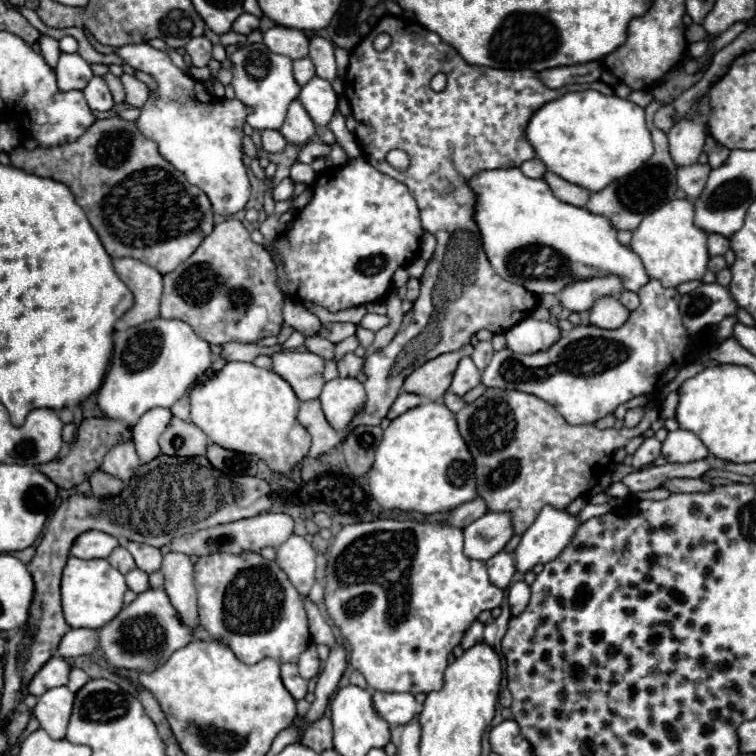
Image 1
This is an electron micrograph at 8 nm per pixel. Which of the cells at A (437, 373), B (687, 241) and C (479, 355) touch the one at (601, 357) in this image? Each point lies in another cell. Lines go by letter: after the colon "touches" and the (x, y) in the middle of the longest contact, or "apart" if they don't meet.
A: apart
B: touches (662, 284)
C: touches (488, 362)

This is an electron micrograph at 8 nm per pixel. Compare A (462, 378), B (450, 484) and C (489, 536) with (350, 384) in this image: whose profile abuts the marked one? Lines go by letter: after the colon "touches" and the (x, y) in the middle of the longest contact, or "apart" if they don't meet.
A: apart
B: apart
C: apart

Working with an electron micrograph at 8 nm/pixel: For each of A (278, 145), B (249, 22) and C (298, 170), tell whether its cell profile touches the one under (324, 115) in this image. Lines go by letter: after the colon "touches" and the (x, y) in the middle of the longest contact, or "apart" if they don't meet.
A: apart
B: apart
C: apart

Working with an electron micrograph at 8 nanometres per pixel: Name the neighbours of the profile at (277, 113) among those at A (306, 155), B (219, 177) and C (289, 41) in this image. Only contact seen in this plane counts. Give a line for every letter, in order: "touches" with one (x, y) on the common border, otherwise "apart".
A: apart
B: touches (247, 106)
C: touches (276, 52)

